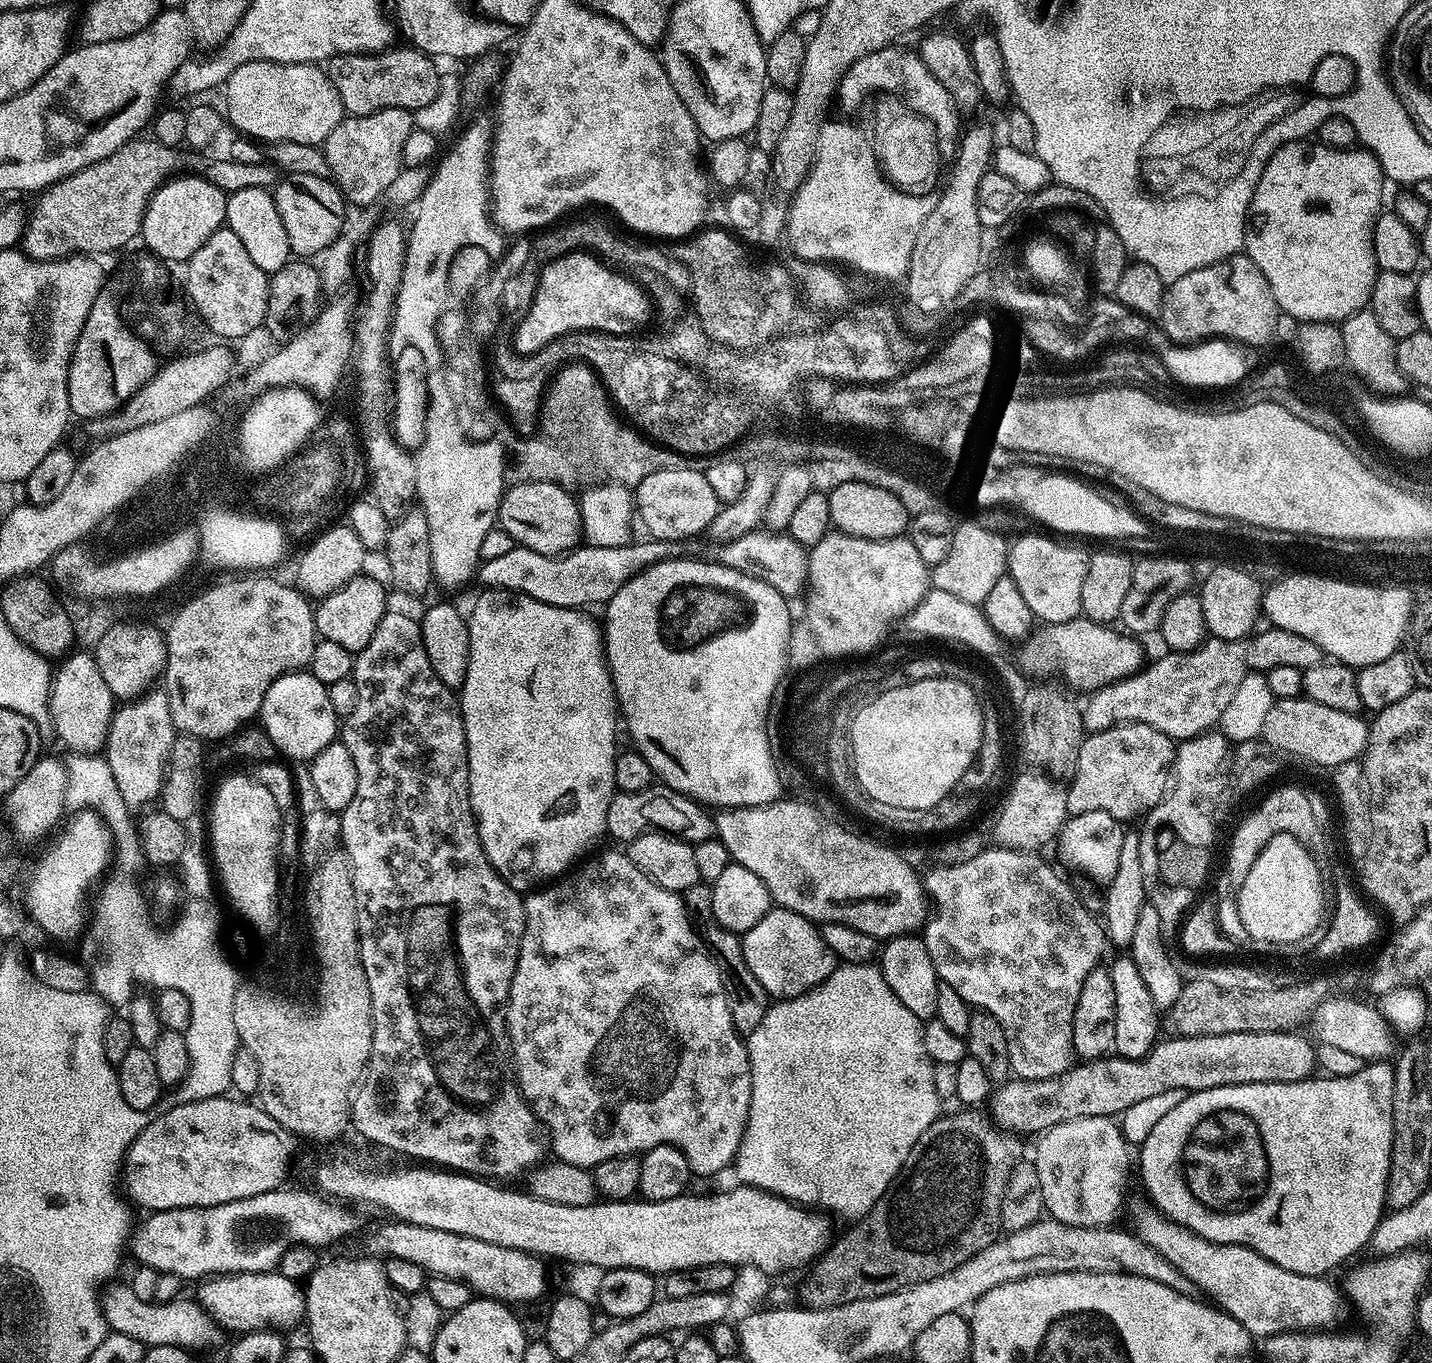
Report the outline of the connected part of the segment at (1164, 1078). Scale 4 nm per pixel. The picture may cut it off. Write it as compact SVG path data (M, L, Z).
M1239 1032L1238 1034L1210 1034L1209 1036L1172 1036L1161 1039L1145 1056L1130 1060L1126 1056L1109 1054L1100 1060L1085 1060L1073 1063L1062 1074L1045 1080L1009 1079L990 1097L990 1115L1001 1128L1013 1134L1036 1132L1043 1134L1048 1129L1074 1118L1094 1118L1095 1116L1119 1117L1130 1106L1146 1098L1163 1094L1166 1090L1201 1092L1222 1086L1239 1084L1289 1084L1302 1082L1317 1071L1317 1045L1311 1044L1306 1037L1294 1032Z

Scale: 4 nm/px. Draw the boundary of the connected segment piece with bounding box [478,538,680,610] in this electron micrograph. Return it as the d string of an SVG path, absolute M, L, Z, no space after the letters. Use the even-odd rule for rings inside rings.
M643 539L638 541L637 544L629 542L622 546L604 546L602 548L577 546L571 552L559 556L547 556L546 554L538 554L529 548L514 546L509 552L500 555L498 558L483 561L478 568L478 580L481 580L484 583L483 587L488 590L515 592L521 596L529 596L538 602L558 606L559 608L588 610L591 604L607 605L608 601L614 598L614 594L618 594L618 590L630 578L636 576L642 569L648 568L649 565L657 564L663 560L680 558L680 548L672 548L672 540Z

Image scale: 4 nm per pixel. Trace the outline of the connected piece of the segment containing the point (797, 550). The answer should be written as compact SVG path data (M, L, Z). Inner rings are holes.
M757 530L742 534L740 538L726 540L715 545L711 559L730 570L738 570L750 578L758 578L785 598L793 598L809 583L808 552L794 538L780 530Z

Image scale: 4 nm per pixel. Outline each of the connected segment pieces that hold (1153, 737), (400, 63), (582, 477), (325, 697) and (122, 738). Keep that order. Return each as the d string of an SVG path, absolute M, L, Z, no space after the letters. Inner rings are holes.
M1118 724L1110 729L1085 735L1078 750L1076 767L1070 776L1072 784L1067 785L1069 813L1104 810L1121 822L1128 822L1128 819L1138 812L1143 813L1155 808L1164 799L1170 787L1170 773L1176 763L1177 751L1177 745L1172 738L1150 725Z
M389 46L383 52L347 52L334 56L327 61L326 71L334 90L338 90L338 98L342 98L342 106L349 116L365 116L387 108L407 108L415 110L428 103L438 94L438 86L442 75L441 69L436 69L437 61L421 52L418 48Z
M568 362L552 377L554 377L552 385L547 385L542 396L539 427L533 435L515 441L515 479L517 481L554 482L569 490L580 490L594 484L635 486L642 482L642 478L650 478L650 474L658 474L658 470L686 470L689 468L699 472L704 471L706 467L705 457L687 456L673 452L670 448L661 447L638 432L631 423L621 419L610 403L607 389L604 388L599 376L591 367L587 366L586 368L582 364Z
M308 670L286 672L275 680L270 686L270 690L266 690L266 698L262 698L258 720L266 730L266 734L270 734L277 753L281 757L289 756L289 758L284 757L289 761L311 762L317 754L326 750L326 746L333 744L338 736L338 717L334 714L334 706L330 706L328 685L318 682L318 678L314 678L311 671Z
M149 690L121 703L113 711L108 727L106 759L110 774L114 774L114 782L118 782L118 794L122 794L129 810L143 809L148 806L143 804L151 800L153 803L159 797L160 787L164 785L168 755L177 735L170 714L168 693L163 690Z

